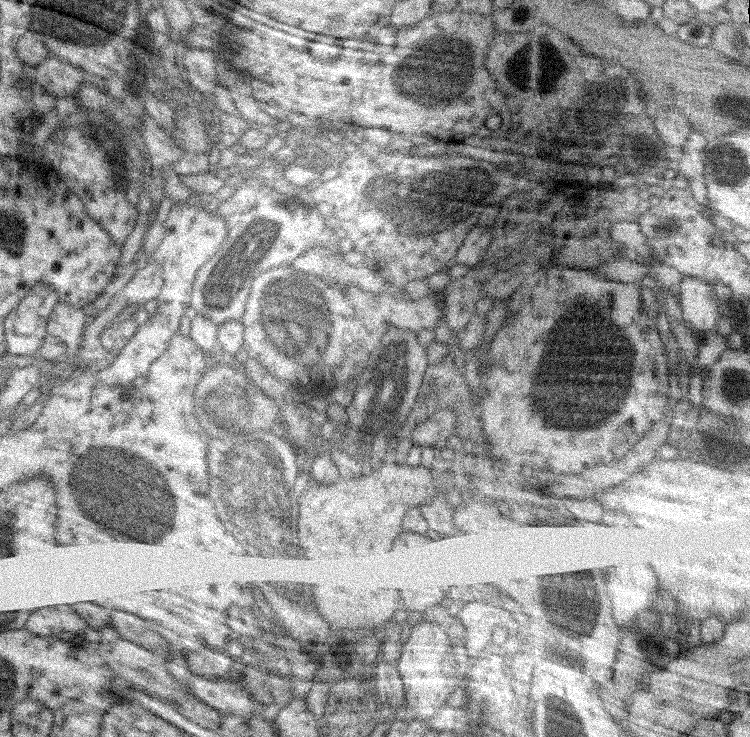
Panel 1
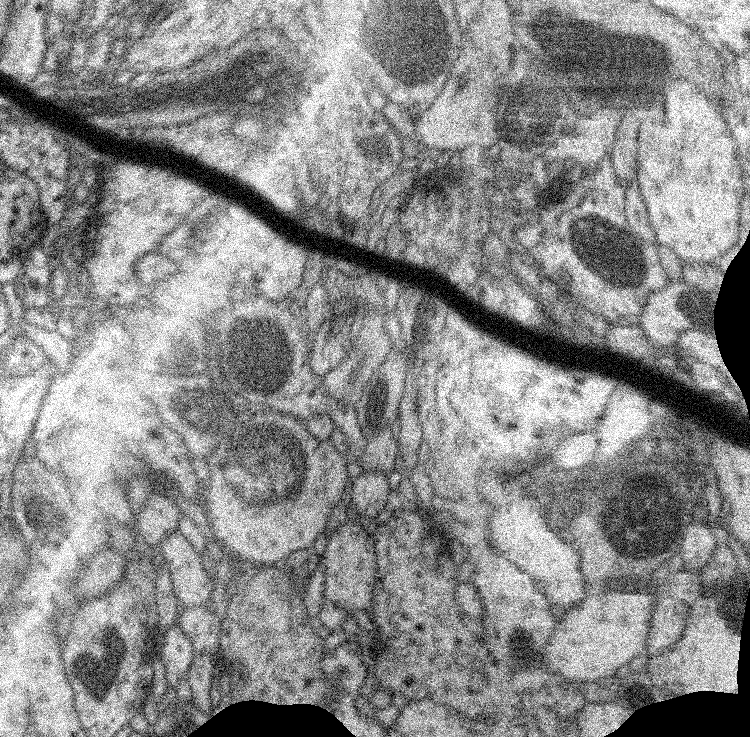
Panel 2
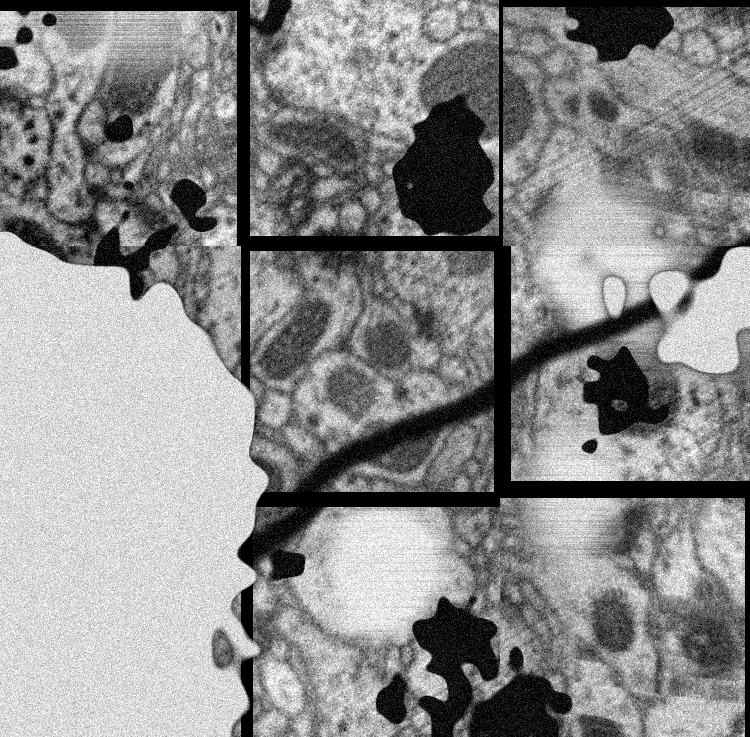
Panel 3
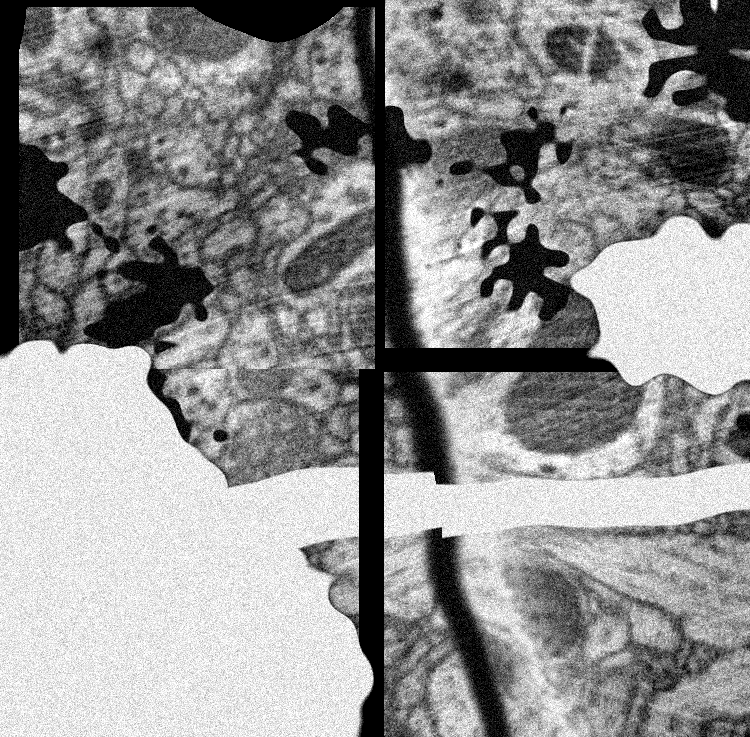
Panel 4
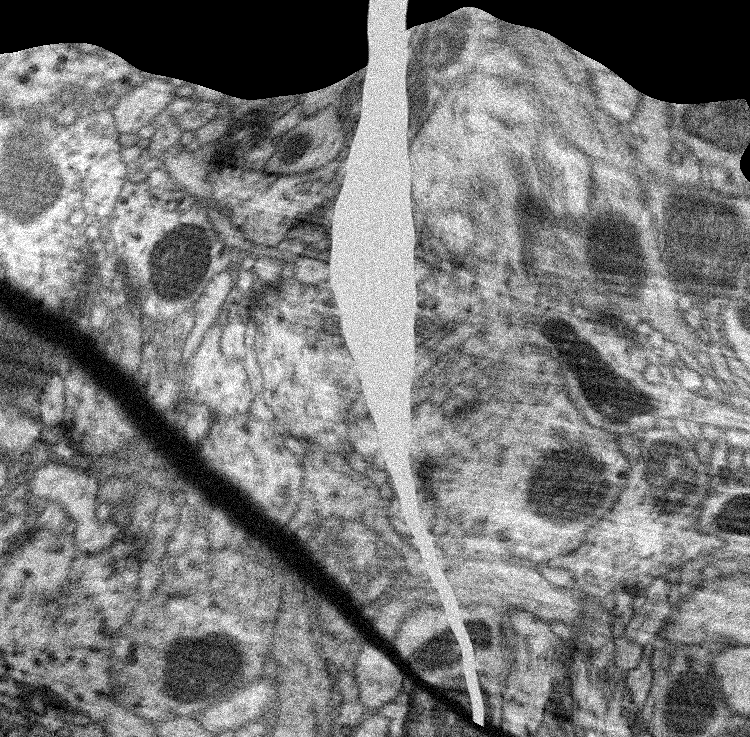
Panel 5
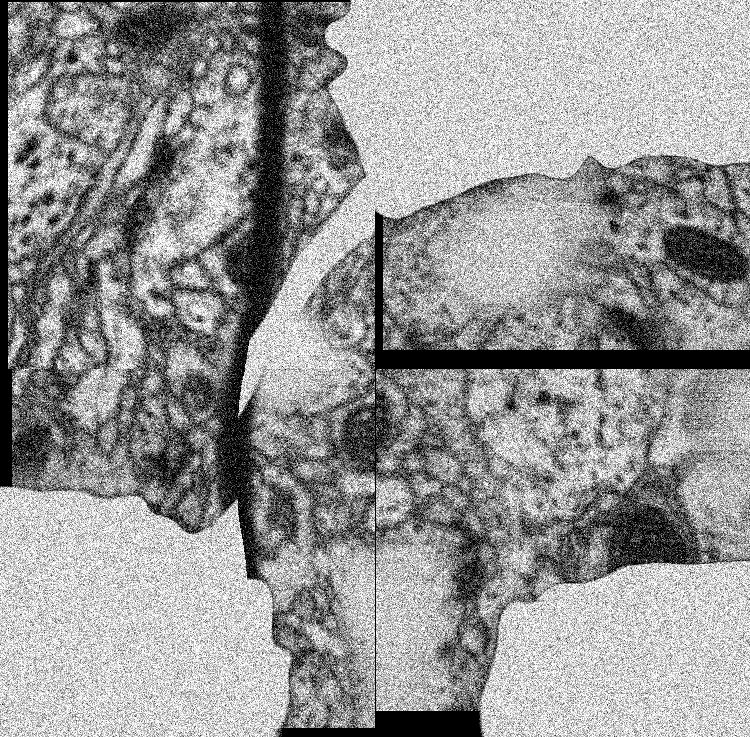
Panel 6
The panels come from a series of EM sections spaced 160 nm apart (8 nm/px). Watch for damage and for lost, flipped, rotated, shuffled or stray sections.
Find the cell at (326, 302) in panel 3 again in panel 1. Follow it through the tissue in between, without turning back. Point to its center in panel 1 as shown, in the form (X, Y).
(268, 232)

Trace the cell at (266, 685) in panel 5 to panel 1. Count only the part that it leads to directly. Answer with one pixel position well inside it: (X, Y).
(228, 696)

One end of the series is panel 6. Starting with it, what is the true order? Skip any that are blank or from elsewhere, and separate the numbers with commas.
6, 2, 3, 1, 4, 5

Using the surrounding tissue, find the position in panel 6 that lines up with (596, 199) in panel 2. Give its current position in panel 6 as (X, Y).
(689, 210)

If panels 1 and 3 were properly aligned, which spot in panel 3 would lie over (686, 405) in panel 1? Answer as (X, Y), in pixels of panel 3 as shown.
(744, 425)

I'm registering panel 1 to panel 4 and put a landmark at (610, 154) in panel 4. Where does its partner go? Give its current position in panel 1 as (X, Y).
(571, 165)

